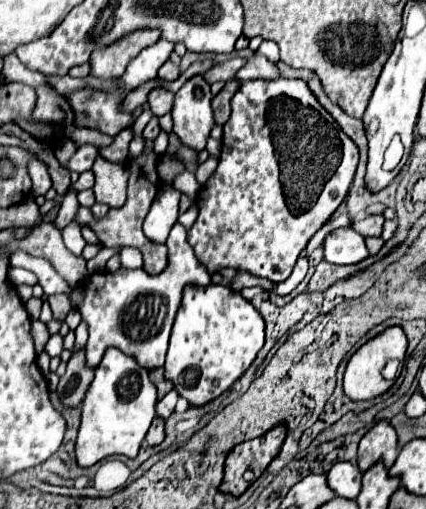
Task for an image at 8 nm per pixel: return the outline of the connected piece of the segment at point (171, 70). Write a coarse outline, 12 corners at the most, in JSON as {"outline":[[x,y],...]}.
{"outline":[[173,62],[159,68],[159,78],[173,82],[179,78],[179,68]]}

